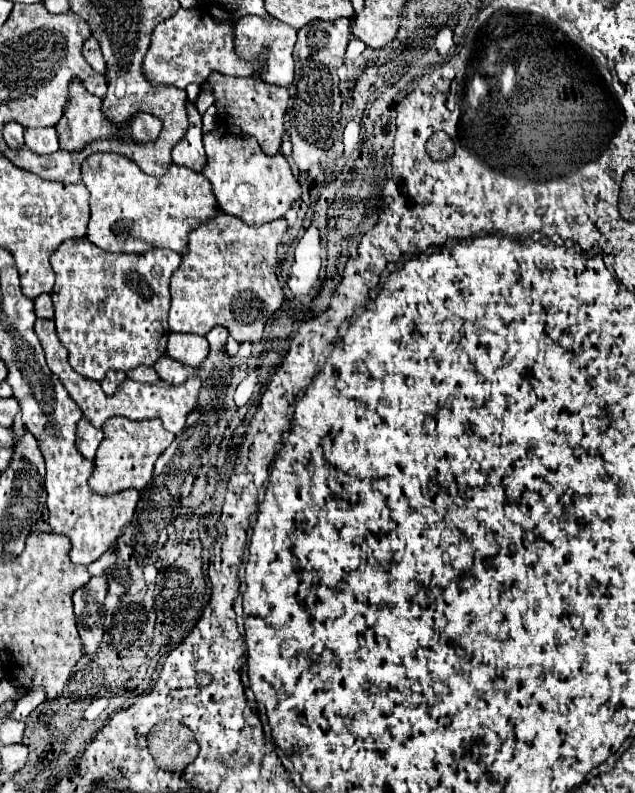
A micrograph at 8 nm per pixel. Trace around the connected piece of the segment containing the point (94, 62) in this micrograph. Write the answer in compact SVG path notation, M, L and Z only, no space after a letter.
M90 37L86 43L84 43L84 59L88 61L88 65L92 69L96 69L98 73L104 73L106 71L106 63L104 63L104 55L100 51L100 45L96 43L94 37Z

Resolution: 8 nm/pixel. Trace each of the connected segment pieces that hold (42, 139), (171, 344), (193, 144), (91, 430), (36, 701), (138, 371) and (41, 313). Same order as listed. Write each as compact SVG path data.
M36 127L36 129L26 129L24 133L26 147L38 155L44 153L54 153L58 151L58 137L54 127Z
M170 333L166 355L184 365L198 367L208 355L208 351L209 349L206 349L206 339L200 339L198 335Z
M186 101L186 111L188 111L190 127L188 127L184 139L172 149L172 161L176 165L190 167L192 171L200 171L206 161L206 153L202 147L202 117L196 111L194 103Z
M80 419L80 423L78 423L78 437L76 437L76 447L80 449L80 453L86 459L92 461L100 441L102 441L102 429L96 429L86 419Z
M40 689L28 691L28 693L16 703L16 709L12 711L12 717L18 719L18 721L24 721L24 719L30 715L30 711L34 711L42 701L44 701L44 691L40 691Z
M136 367L136 369L128 371L126 375L138 383L158 383L160 381L160 377L156 375L156 371L152 367Z
M40 295L40 299L34 301L36 303L36 315L42 319L52 319L54 309L52 309L52 299L50 295Z

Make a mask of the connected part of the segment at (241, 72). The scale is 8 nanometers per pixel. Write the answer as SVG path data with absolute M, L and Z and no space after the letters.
M180 7L168 21L160 23L152 33L152 43L144 57L144 75L152 83L176 85L178 89L186 89L186 85L190 83L204 83L204 79L212 71L236 77L254 77L256 63L248 63L248 59L240 59L240 55L236 55L236 39L232 39L232 27L236 27L236 23L238 17L218 19L212 17L212 13L200 11L198 7Z

